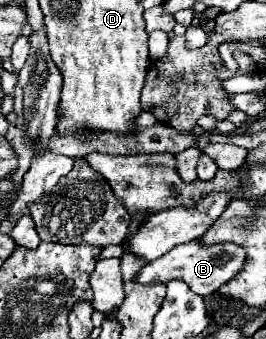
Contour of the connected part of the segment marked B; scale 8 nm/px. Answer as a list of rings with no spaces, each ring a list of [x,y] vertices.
[[[191,241],[191,243],[183,243],[183,245],[175,247],[175,249],[171,249],[167,255],[161,255],[159,259],[147,263],[135,275],[135,281],[141,283],[141,285],[155,285],[155,283],[165,285],[165,283],[169,283],[173,279],[181,279],[191,287],[191,291],[205,297],[205,295],[217,291],[219,285],[233,279],[241,271],[243,261],[245,261],[245,251],[235,243],[203,247],[199,241]]]

